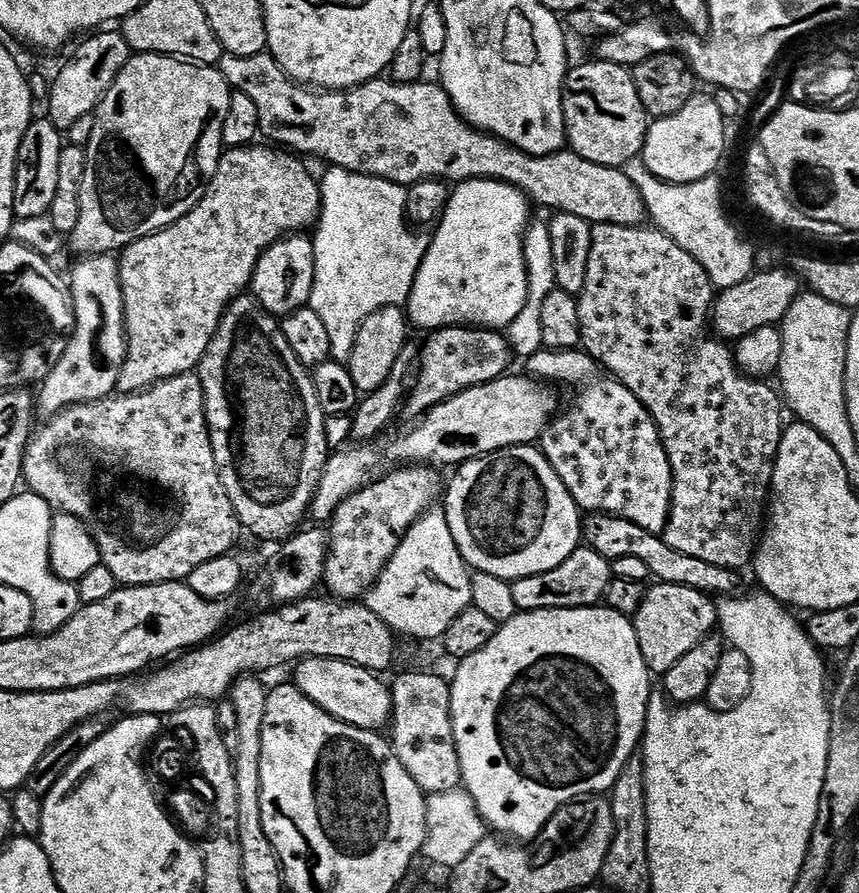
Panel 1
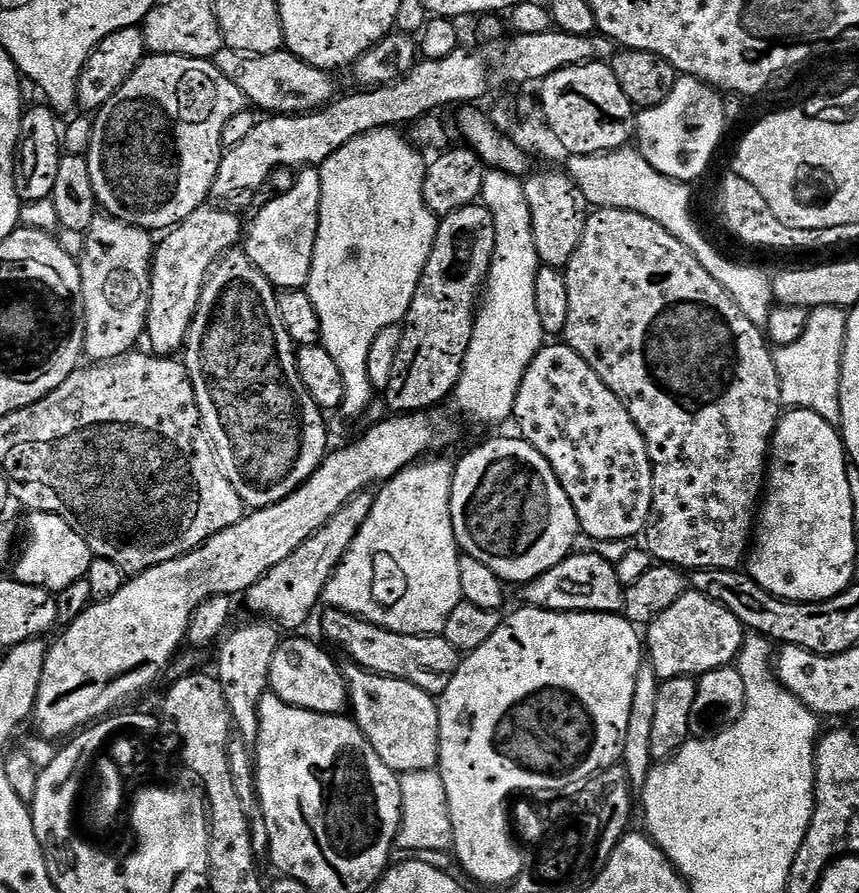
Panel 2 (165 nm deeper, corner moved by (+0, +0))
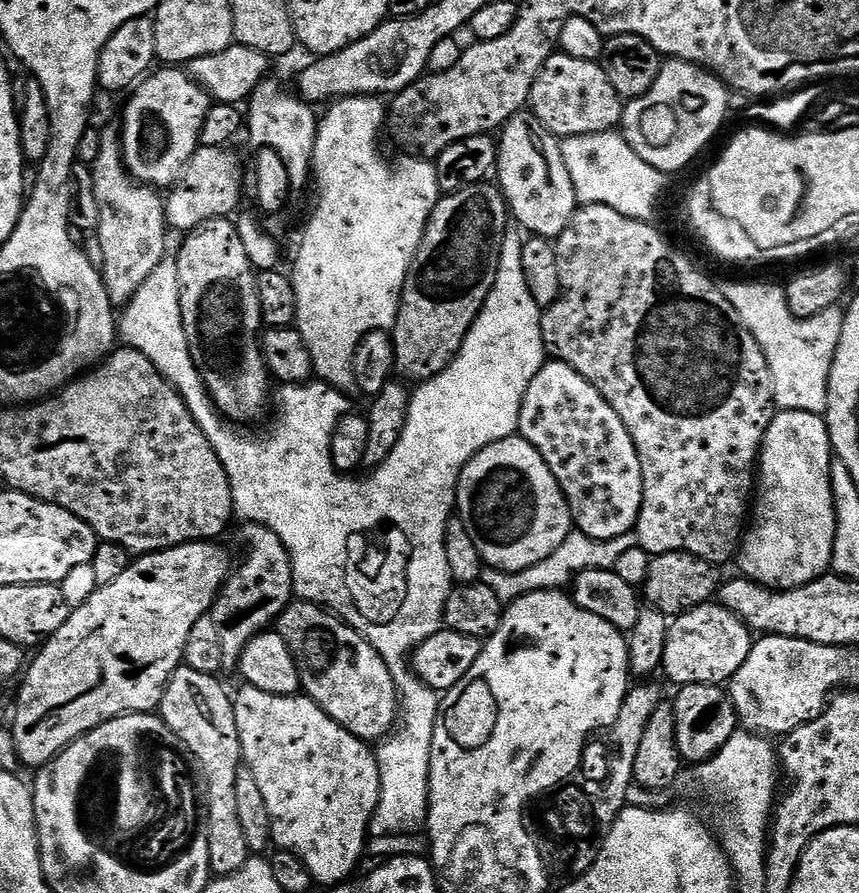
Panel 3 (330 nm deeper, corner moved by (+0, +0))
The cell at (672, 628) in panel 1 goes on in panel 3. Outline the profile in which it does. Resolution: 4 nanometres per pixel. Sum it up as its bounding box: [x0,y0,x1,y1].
[662,602,754,686]

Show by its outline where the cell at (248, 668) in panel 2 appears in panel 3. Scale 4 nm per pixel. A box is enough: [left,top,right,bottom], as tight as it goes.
[210,522,294,673]

